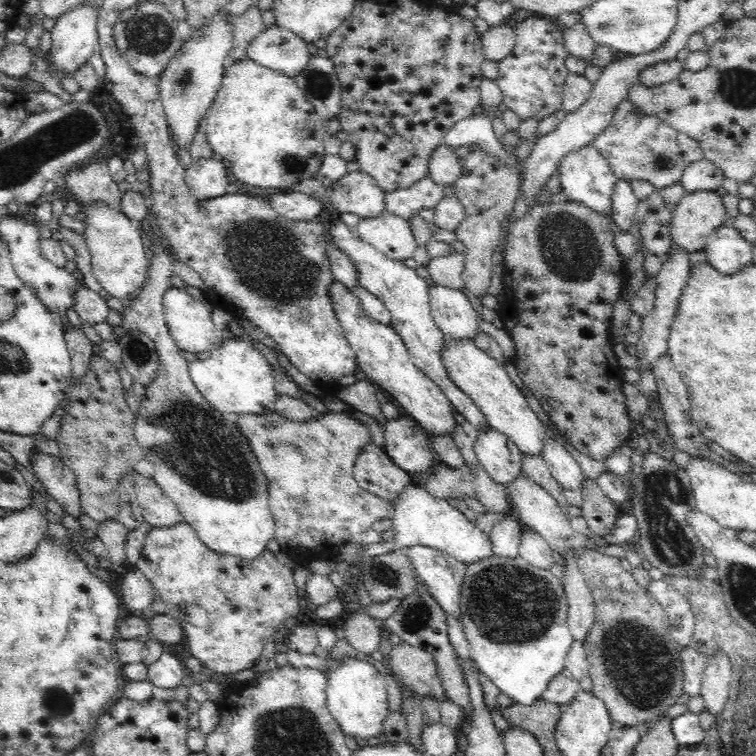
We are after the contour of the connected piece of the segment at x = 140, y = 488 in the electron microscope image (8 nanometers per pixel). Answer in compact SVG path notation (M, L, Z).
M136 476L136 500L141 508L141 515L153 529L172 528L184 522L178 507L164 494L157 483L144 476Z

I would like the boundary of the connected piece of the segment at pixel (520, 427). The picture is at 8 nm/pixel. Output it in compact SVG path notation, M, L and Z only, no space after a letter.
M450 342L446 350L446 366L450 377L458 388L462 389L486 416L491 428L506 435L526 458L542 458L545 444L549 442L546 426L532 411L526 396L508 377L506 370L496 360L478 349L473 342L455 344Z

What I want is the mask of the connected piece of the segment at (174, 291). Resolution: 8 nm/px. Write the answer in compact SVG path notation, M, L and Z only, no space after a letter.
M172 287L165 292L164 316L171 336L181 351L194 355L212 350L216 331L210 312L184 289Z

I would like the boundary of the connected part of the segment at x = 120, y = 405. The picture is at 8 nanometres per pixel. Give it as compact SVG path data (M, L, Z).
M104 358L94 359L84 384L75 383L70 396L70 412L64 416L61 427L57 427L55 438L61 461L77 478L83 513L99 526L118 522L122 514L119 481L132 466L145 458L135 435L136 418L123 396L118 369Z

